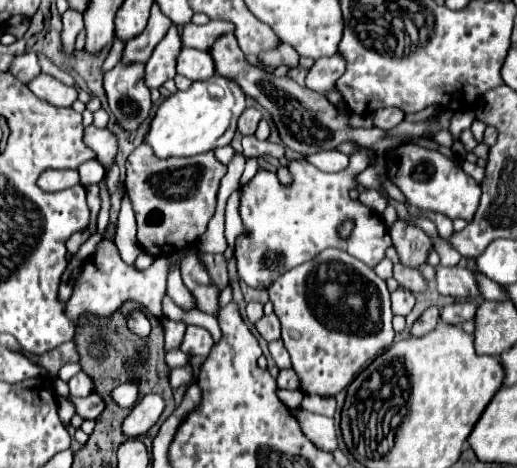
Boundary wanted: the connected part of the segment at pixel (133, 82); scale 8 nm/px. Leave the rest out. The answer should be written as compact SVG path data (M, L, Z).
M120 60L104 74L104 90L118 124L136 130L150 112L150 88L144 82L144 62L126 64Z

